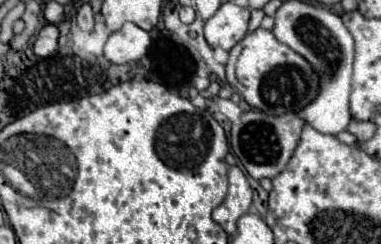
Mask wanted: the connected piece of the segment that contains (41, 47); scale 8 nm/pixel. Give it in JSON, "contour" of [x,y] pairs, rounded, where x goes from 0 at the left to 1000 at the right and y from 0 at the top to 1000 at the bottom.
{"contour":[[[118,102],[87,176],[87,217],[97,234],[129,234],[150,217],[150,201],[155,201],[155,119]]]}

